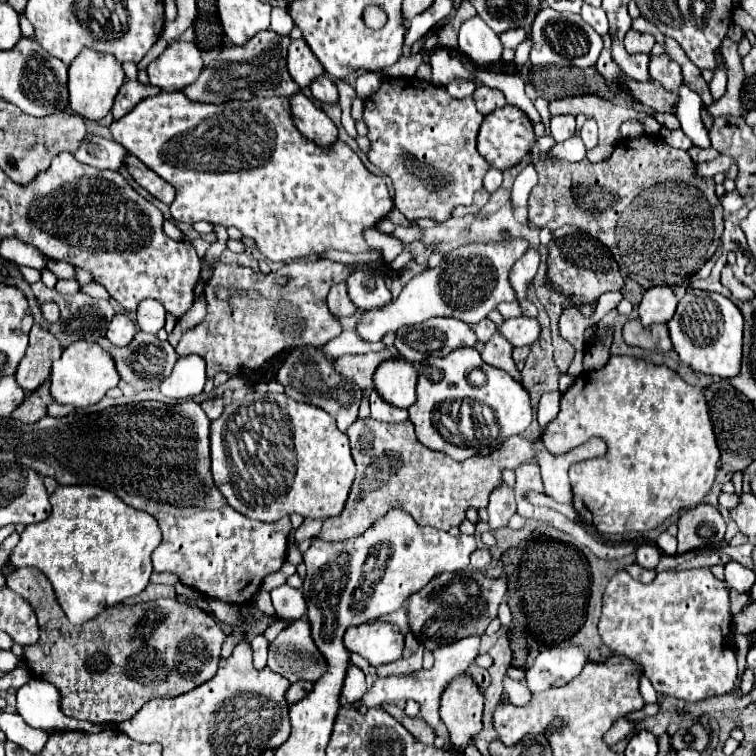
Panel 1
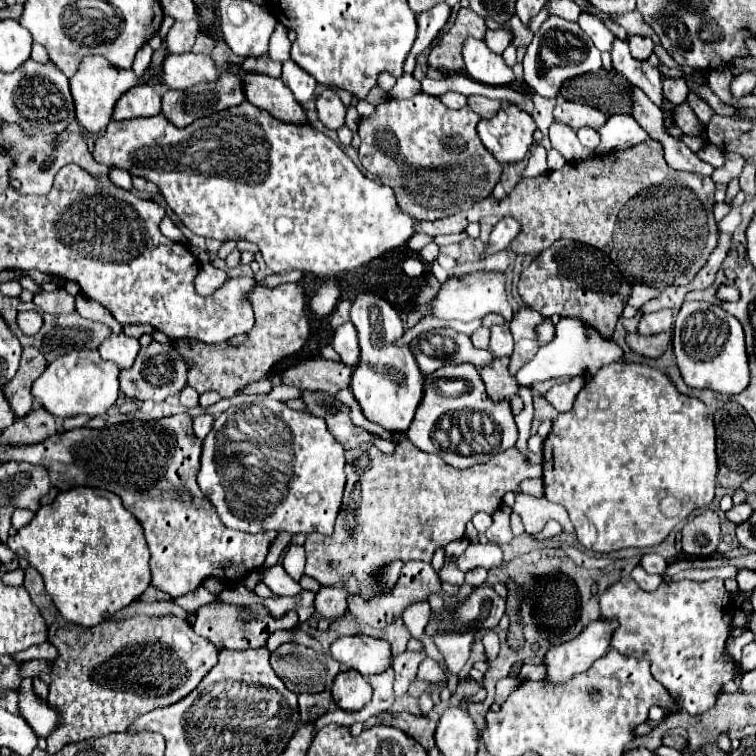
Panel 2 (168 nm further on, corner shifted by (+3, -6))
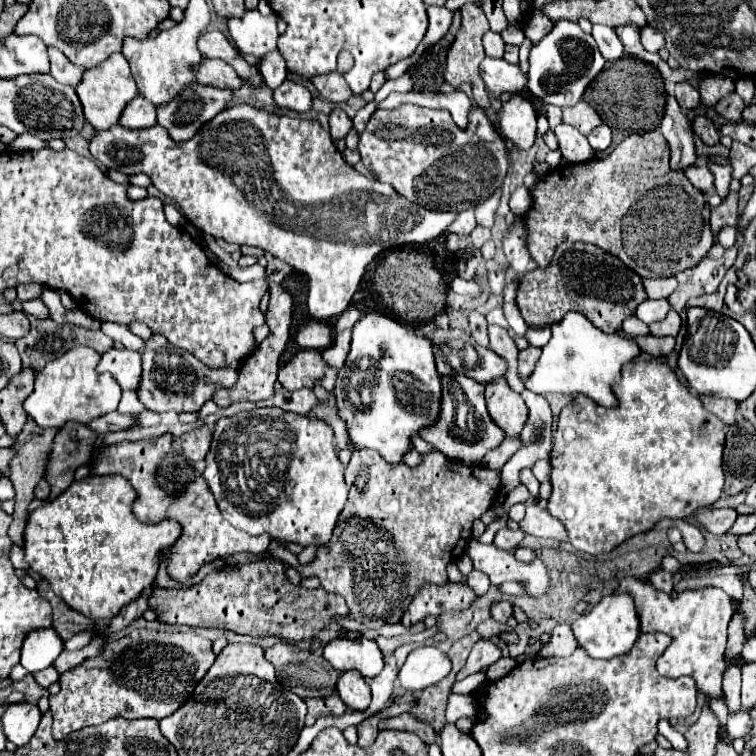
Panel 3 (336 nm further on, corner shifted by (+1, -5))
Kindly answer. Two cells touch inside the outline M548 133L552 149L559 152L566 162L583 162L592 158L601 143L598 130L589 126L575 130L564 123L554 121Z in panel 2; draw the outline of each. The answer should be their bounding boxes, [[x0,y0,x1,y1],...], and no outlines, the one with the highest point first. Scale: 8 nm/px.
[[548,121,595,162],[576,126,601,151]]

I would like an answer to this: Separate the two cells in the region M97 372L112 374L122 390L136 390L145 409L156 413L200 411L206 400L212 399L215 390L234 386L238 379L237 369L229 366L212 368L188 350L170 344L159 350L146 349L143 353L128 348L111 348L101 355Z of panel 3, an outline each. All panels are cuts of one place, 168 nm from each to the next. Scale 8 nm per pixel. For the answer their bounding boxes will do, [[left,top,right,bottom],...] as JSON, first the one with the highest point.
[[136,345,237,413],[98,348,142,390]]

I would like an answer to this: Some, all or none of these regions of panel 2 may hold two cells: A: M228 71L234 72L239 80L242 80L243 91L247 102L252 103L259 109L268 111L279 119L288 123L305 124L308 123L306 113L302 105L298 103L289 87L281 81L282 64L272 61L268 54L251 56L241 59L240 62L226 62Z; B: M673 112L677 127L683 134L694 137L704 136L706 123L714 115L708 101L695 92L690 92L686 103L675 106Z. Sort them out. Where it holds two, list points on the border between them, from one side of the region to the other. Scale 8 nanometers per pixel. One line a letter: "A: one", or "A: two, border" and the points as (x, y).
A: two, border (240, 62), (239, 64), (245, 70), (269, 74), (272, 77), (279, 78)
B: two, border (686, 103), (697, 118), (705, 124)

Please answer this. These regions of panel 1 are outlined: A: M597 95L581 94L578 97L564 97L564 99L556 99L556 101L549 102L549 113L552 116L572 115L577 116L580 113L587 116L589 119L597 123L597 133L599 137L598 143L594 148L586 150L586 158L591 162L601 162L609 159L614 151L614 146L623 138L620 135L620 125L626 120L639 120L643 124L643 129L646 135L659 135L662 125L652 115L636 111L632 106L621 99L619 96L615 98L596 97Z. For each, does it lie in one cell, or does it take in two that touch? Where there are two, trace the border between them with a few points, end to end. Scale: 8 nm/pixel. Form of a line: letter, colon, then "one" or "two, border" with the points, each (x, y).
A: one

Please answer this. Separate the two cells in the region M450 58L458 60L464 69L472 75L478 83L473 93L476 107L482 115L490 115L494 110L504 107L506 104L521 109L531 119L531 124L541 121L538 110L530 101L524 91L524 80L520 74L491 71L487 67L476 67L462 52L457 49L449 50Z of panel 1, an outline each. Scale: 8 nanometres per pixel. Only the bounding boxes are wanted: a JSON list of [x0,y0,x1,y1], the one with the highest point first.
[[449,49,541,124],[473,85,506,115]]

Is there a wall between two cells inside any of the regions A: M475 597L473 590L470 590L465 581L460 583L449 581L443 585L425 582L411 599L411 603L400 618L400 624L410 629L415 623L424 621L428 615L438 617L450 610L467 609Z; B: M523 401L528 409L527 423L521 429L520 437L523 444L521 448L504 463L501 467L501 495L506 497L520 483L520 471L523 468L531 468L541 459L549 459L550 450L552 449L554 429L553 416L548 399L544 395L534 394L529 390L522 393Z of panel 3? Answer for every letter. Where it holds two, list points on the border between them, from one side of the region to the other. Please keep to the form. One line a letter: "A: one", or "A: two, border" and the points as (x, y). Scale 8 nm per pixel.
A: one
B: one

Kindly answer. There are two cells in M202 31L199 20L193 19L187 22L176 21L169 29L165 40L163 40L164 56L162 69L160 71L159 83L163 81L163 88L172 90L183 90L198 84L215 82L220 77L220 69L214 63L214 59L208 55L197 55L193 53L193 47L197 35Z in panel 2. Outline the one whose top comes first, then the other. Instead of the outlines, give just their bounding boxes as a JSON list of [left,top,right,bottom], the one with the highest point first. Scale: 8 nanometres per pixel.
[[163,19,202,56],[159,51,220,90]]

